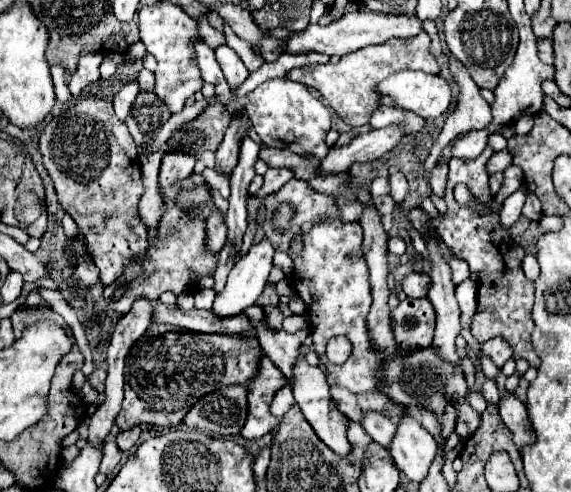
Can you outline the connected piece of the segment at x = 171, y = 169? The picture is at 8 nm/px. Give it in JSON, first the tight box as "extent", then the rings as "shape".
{"extent":[160,150,196,200],"shape":[[[168,150],[162,158],[162,166],[160,166],[160,188],[166,192],[166,200],[174,200],[178,190],[172,188],[172,184],[184,180],[190,176],[190,172],[194,170],[196,164],[196,156],[194,154],[186,154],[182,150]]]}

